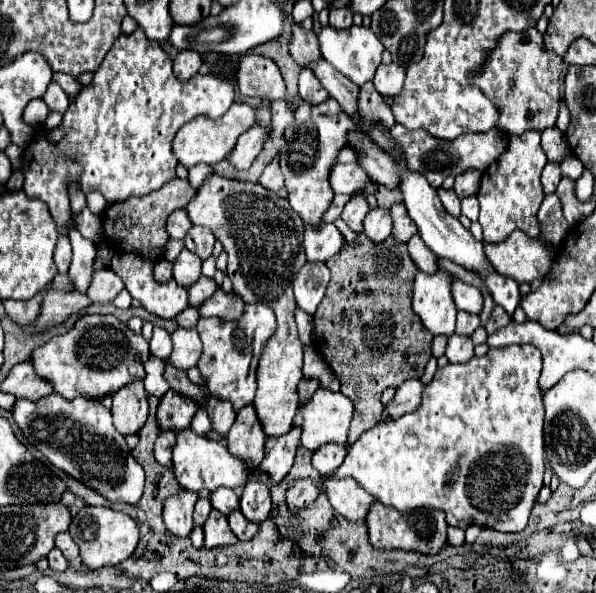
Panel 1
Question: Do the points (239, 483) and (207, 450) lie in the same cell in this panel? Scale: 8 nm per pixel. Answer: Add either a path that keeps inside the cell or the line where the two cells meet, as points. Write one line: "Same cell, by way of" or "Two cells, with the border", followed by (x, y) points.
Same cell, by way of (225, 466)

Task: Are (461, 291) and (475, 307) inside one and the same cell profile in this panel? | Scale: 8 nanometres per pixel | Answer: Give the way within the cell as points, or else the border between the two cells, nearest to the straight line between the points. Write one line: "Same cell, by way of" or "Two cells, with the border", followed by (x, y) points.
Same cell, by way of (463, 301)

